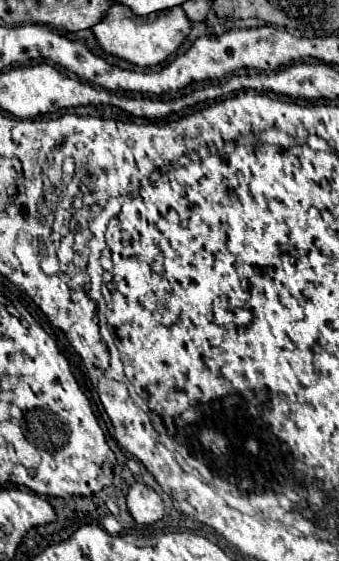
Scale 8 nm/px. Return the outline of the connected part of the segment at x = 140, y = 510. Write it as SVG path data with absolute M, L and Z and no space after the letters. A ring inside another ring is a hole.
M133 483L125 495L125 501L131 517L139 525L149 525L163 517L161 497L143 483Z

